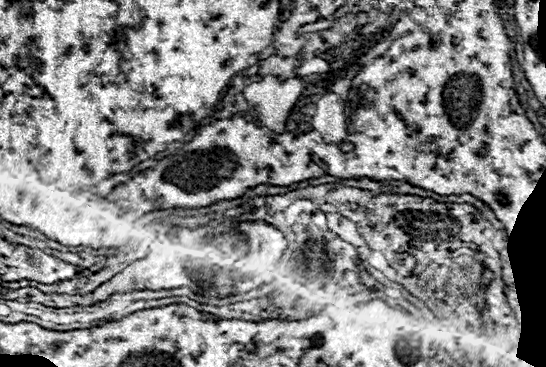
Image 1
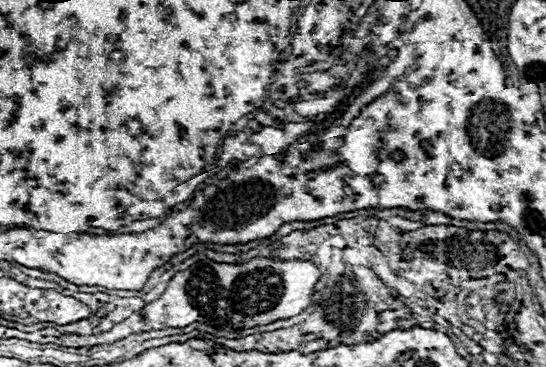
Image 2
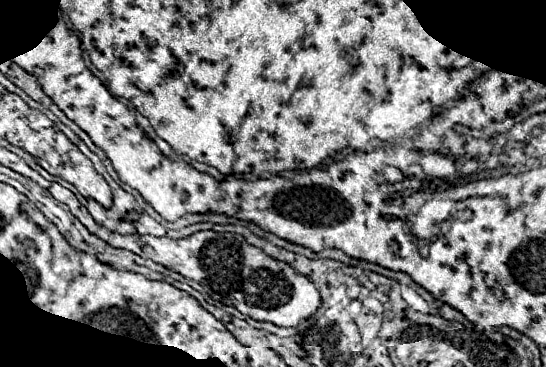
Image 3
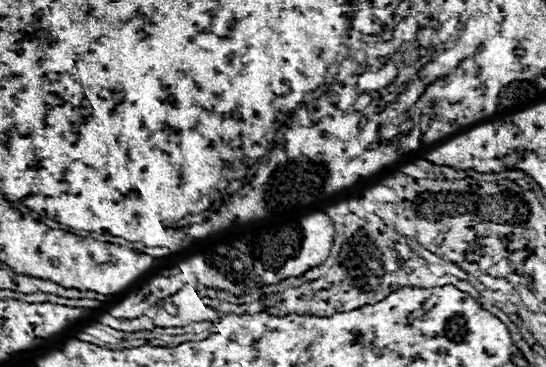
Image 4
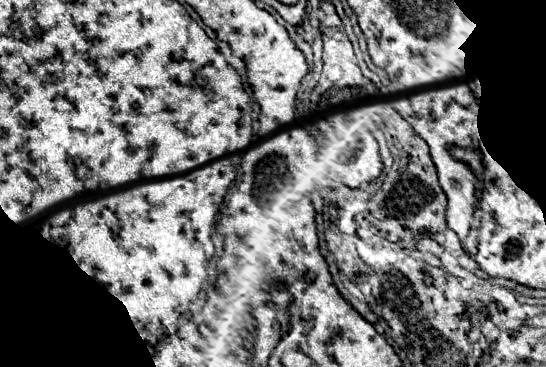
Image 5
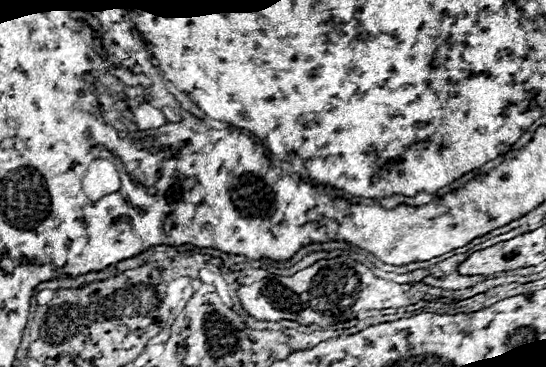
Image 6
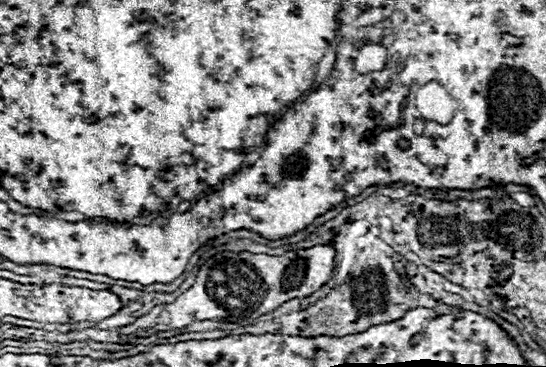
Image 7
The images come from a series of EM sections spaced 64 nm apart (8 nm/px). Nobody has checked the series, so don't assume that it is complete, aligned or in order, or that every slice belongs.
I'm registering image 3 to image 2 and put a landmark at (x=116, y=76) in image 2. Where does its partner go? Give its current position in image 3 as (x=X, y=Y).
(x=297, y=32)

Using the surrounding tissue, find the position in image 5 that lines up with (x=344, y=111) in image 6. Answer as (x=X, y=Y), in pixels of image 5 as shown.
(x=180, y=150)

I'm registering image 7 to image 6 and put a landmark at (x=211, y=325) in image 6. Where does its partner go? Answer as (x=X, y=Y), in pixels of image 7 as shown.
(x=378, y=275)

